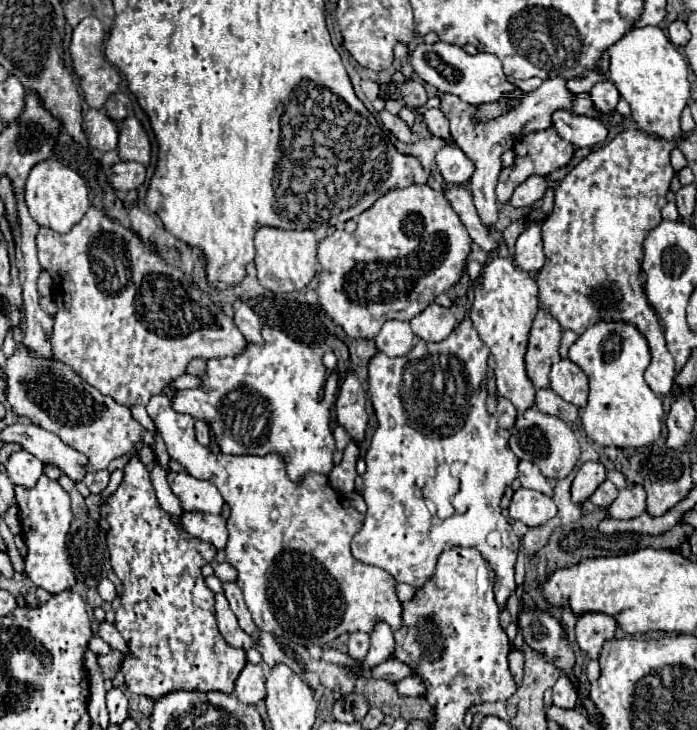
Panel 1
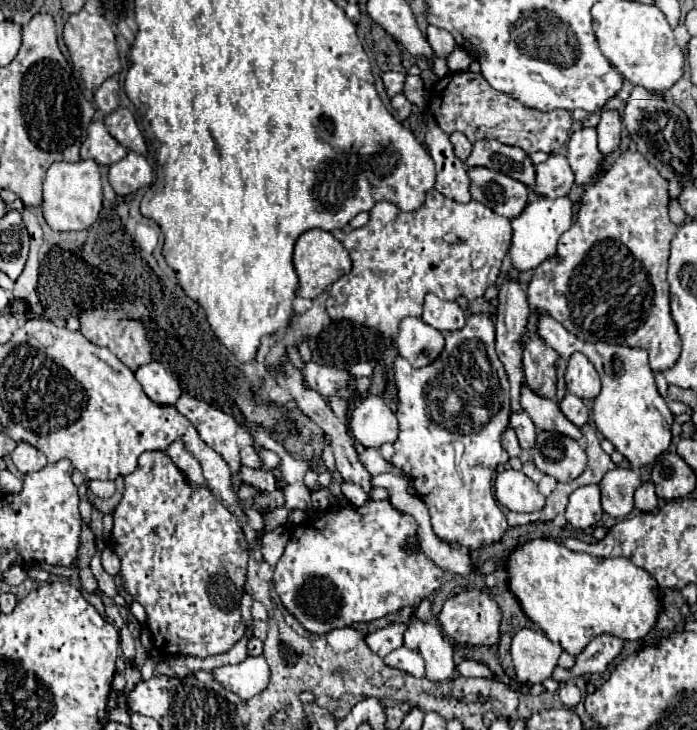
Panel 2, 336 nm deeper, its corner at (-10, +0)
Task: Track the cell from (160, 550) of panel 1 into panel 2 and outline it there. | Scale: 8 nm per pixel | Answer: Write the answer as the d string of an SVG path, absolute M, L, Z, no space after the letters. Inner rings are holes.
M144 452L140 456L140 460L138 460L138 468L124 478L122 500L120 500L120 504L114 510L114 528L112 528L112 536L110 536L110 546L114 548L116 556L122 562L122 568L120 568L122 590L126 590L136 602L140 602L144 606L148 630L152 632L154 646L162 654L166 654L166 656L178 656L178 654L182 654L182 656L198 656L198 658L216 656L216 654L228 652L244 636L246 626L244 626L242 616L240 616L240 598L242 598L244 580L246 580L248 542L244 538L242 524L240 524L240 520L218 498L212 496L210 490L198 490L198 492L194 492L194 488L190 488L186 484L186 480L182 480L182 474L178 472L178 468L174 468L172 460L166 456L166 452Z

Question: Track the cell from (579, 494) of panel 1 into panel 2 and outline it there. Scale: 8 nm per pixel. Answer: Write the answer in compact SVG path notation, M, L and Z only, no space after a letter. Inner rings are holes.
M588 484L576 488L566 506L566 520L574 528L590 528L600 520L600 516L602 516L600 486Z

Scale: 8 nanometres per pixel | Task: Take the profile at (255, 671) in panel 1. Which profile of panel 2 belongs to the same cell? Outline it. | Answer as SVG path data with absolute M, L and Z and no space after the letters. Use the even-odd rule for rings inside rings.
M248 656L244 662L234 666L222 666L212 670L214 678L230 692L238 694L242 700L250 700L270 682L270 668L264 656Z

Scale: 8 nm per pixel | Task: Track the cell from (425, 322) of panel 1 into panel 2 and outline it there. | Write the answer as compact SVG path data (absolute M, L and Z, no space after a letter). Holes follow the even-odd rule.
M428 294L424 298L422 320L440 332L460 330L466 322L462 308L456 302L448 302L438 298L436 294Z

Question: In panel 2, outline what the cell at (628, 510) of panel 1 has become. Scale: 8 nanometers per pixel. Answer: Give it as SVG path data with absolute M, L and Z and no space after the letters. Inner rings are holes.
M644 482L634 496L634 504L640 512L652 512L658 506L658 496L654 494L654 484L652 482Z

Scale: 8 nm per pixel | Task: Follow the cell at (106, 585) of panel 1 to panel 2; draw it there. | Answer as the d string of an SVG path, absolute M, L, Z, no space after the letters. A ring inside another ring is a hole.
M106 546L102 550L102 566L112 576L118 576L118 572L120 572L120 560L118 560L118 556L114 554L114 550L110 546Z

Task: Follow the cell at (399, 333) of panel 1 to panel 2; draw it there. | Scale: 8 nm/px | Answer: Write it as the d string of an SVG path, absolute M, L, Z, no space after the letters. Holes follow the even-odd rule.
M404 318L400 322L396 346L402 358L406 358L414 368L420 368L438 358L444 348L444 336L420 318Z

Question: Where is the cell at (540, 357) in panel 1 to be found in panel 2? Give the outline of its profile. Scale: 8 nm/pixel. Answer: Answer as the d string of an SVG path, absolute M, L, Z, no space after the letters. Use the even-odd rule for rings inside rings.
M540 336L532 338L524 346L522 362L526 382L536 394L544 398L556 396L556 360L558 352L554 352Z

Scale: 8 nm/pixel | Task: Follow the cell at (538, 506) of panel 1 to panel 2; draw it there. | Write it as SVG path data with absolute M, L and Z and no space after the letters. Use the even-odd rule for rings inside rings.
M504 470L498 474L494 482L494 494L496 494L496 500L512 512L536 512L544 508L544 496L538 492L538 486L528 476L516 470Z

